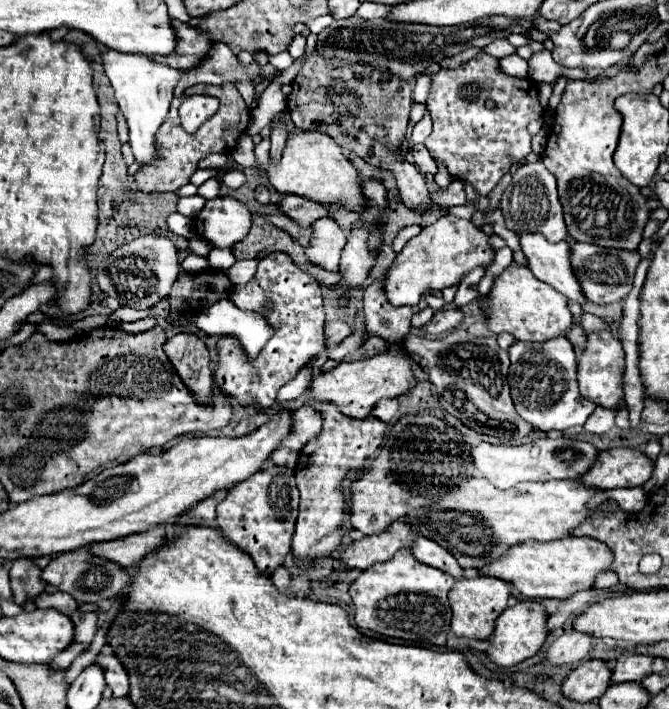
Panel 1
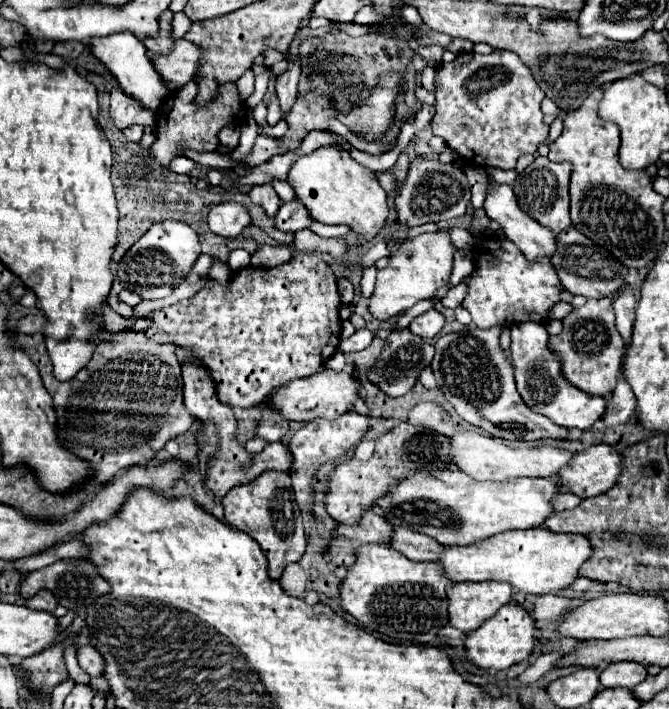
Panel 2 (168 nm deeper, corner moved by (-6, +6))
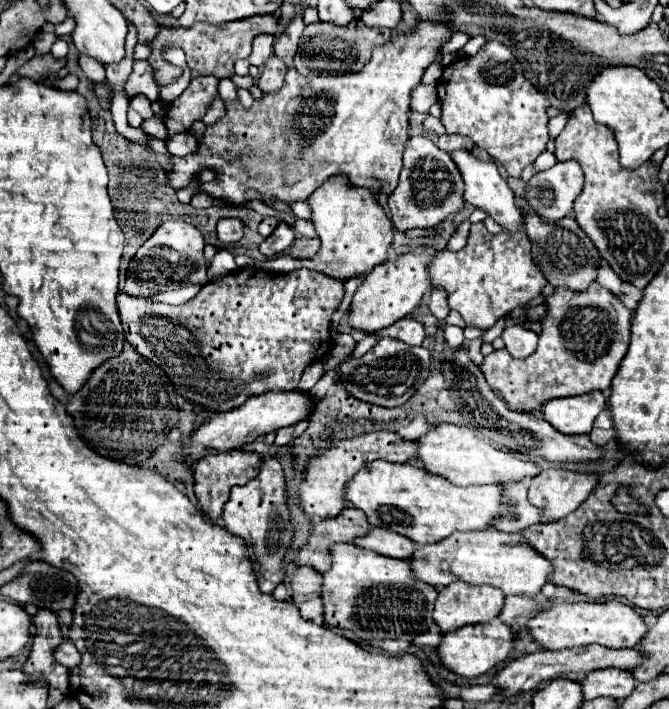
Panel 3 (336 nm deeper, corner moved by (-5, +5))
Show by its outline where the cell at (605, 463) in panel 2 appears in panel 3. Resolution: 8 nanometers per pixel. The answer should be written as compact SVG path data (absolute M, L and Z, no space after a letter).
M564 469L540 471L528 489L528 501L542 509L542 521L550 523L566 517L592 493L598 485L594 475L574 473Z

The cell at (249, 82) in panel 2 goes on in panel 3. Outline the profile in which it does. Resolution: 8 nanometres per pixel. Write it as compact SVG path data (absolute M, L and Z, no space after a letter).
M220 79L220 83L218 83L218 93L220 93L220 97L222 97L224 101L234 101L234 99L238 99L238 95L236 95L236 85L234 85L230 79Z

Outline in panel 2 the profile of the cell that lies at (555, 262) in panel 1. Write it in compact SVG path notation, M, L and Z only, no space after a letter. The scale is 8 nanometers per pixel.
M491 182L489 192L487 192L487 200L485 200L485 212L489 218L499 222L505 236L525 254L527 260L531 260L531 262L551 260L551 256L555 254L555 234L549 228L543 228L539 222L535 222L527 214L523 214L523 210L519 210L511 186L507 186L507 184L497 186L495 182Z

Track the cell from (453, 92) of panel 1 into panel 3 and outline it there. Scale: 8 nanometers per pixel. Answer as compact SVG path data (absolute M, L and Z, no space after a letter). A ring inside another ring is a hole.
M488 41L478 55L448 65L436 89L446 133L470 137L478 147L486 149L490 157L504 165L510 177L520 177L522 171L546 151L550 139L550 117L546 115L546 109L550 107L550 101L546 101L546 97L542 97L542 93L538 93L538 89L522 75L522 67L506 45ZM500 77L506 77L508 81L498 85Z

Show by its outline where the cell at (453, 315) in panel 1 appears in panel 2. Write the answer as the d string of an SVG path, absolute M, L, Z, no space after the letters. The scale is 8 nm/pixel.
M431 308L429 312L423 312L413 320L413 326L409 324L409 330L413 330L413 334L421 338L435 338L443 326L445 326L445 316L435 308Z

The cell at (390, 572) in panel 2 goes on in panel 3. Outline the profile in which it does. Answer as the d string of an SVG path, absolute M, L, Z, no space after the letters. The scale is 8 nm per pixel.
M338 543L330 547L332 555L332 565L330 569L322 575L322 591L320 597L324 601L324 621L330 627L340 627L348 629L354 633L356 641L364 641L372 647L378 647L386 651L388 655L402 655L408 651L412 645L412 639L424 631L428 631L434 621L432 621L432 611L434 611L434 601L438 597L436 589L432 585L426 585L422 581L414 579L414 573L404 559L392 559L384 557L380 553L360 549L352 543Z

